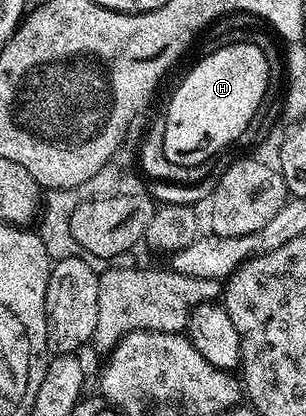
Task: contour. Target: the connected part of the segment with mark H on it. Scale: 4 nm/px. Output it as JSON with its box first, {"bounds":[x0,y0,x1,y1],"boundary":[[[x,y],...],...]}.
{"bounds":[161,43,268,163],"boundary":[[[229,43],[201,59],[173,91],[165,111],[161,149],[169,163],[205,163],[224,147],[236,144],[255,117],[268,85],[267,57],[251,43]]]}

